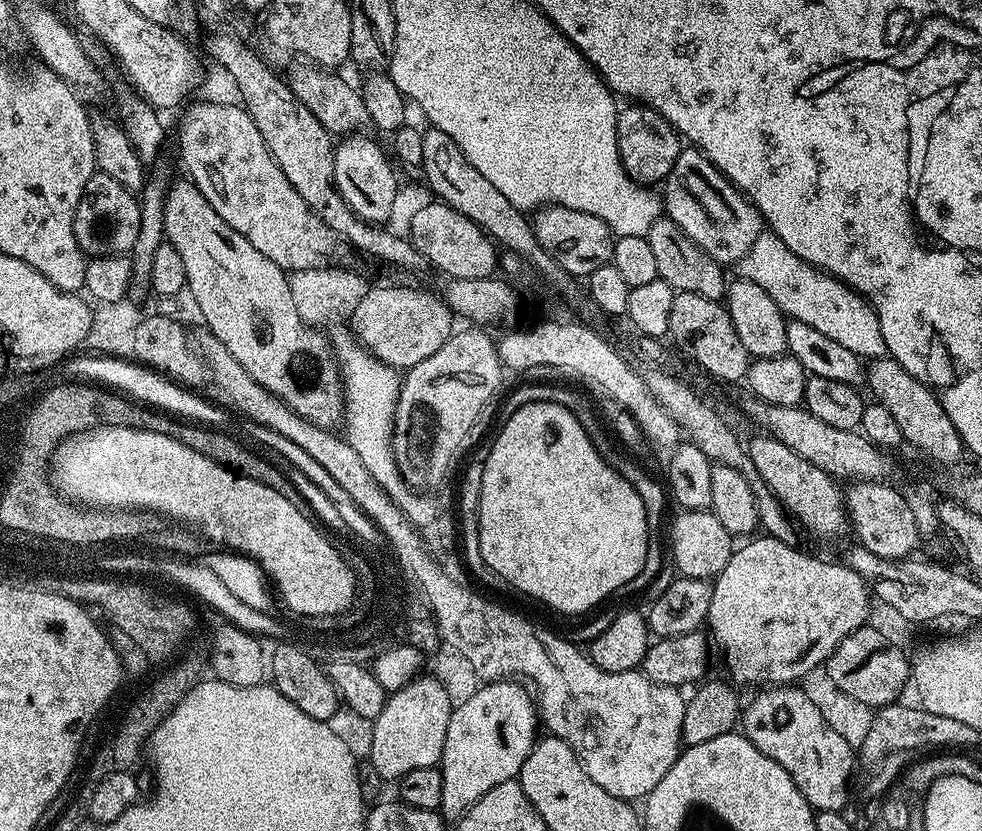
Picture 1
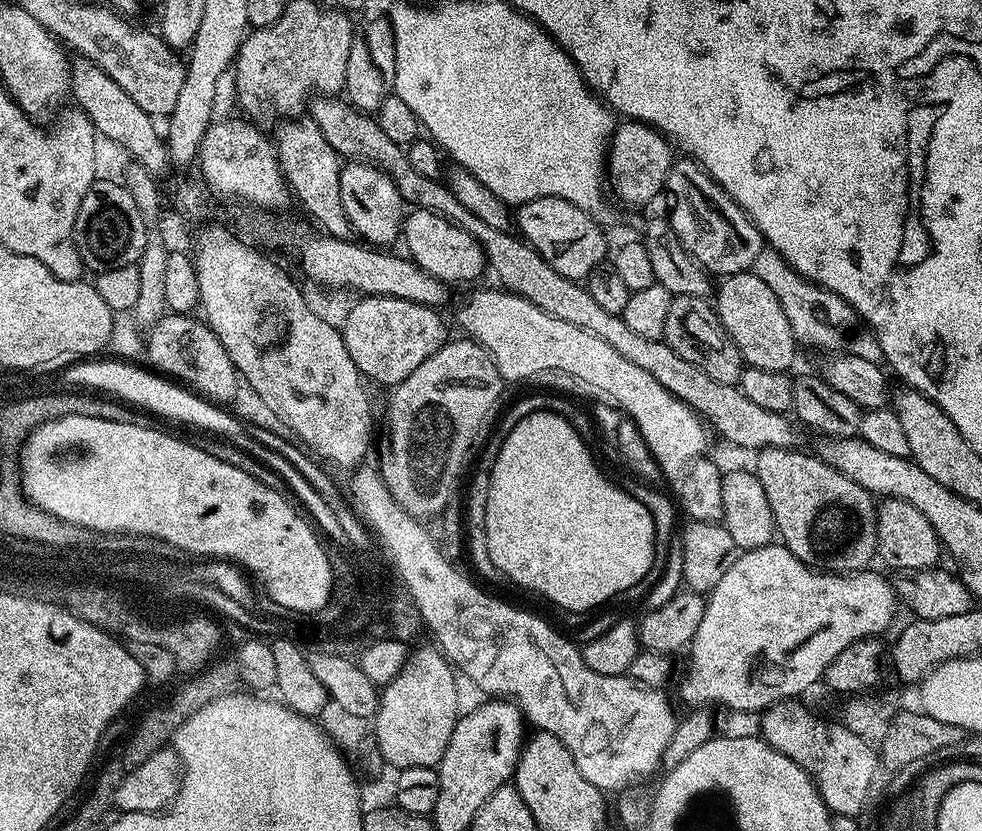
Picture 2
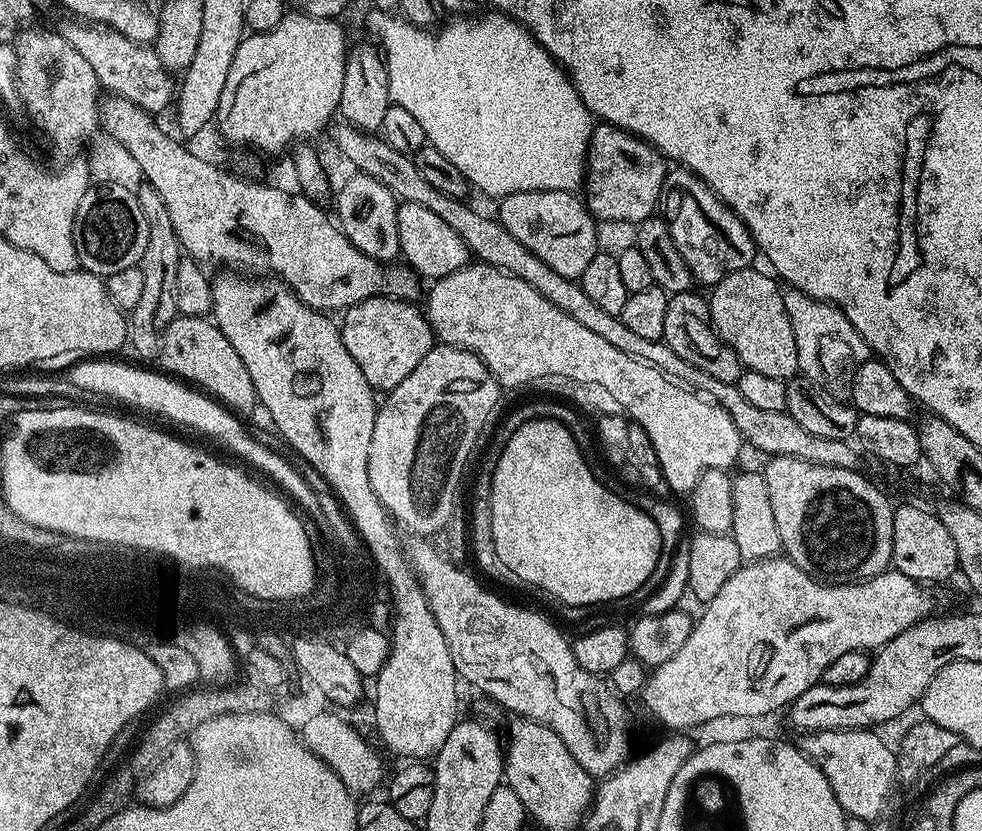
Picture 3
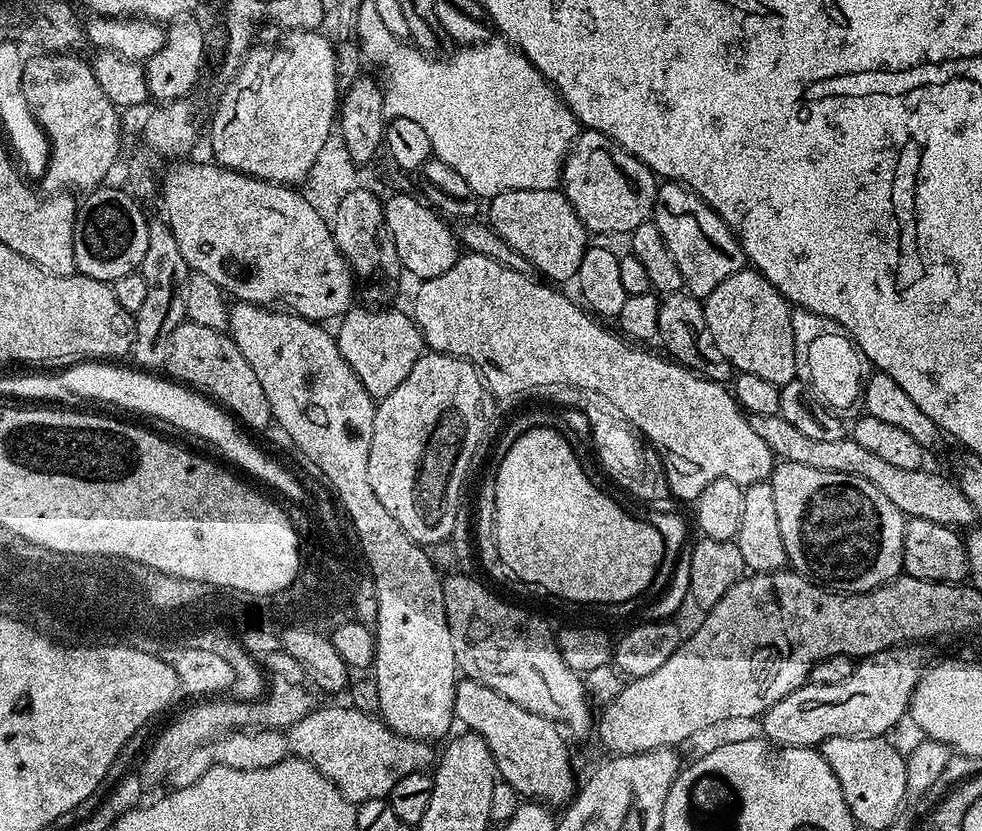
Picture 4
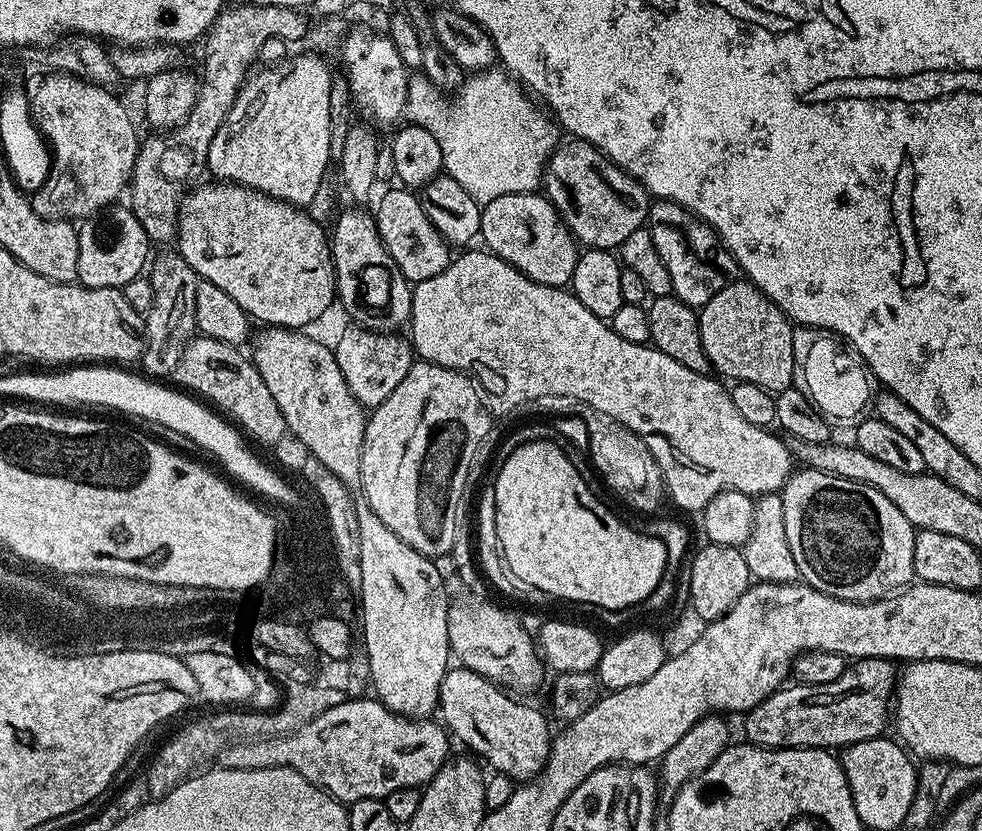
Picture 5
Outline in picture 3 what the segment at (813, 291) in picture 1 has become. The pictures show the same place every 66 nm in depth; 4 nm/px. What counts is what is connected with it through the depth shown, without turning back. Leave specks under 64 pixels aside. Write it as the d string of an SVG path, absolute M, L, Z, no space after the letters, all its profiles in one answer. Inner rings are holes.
M789 287L783 289L783 296L786 314L789 315L794 338L797 340L796 358L799 371L813 378L819 377L821 360L822 363L828 364L824 368L825 374L834 375L836 368L844 364L844 348L861 343L859 332L854 330L844 311L829 304L827 300L810 298L802 290Z

